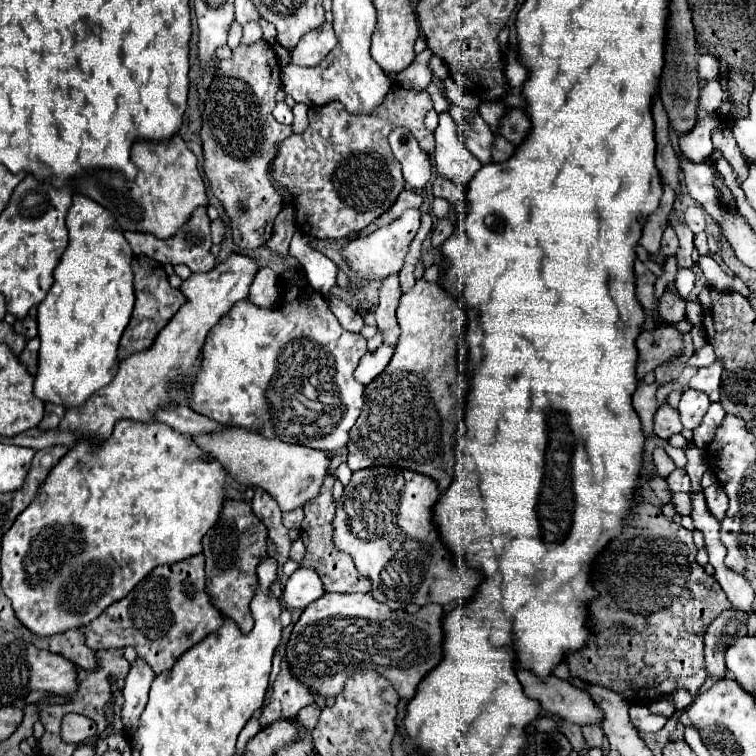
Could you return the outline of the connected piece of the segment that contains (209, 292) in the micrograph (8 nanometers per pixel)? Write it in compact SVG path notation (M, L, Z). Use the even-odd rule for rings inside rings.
M231 255L225 263L217 265L209 273L193 273L183 281L181 291L187 303L177 311L173 321L169 321L157 335L151 349L127 357L119 363L117 375L101 391L95 391L81 407L67 409L61 419L61 429L81 433L81 437L109 437L113 425L119 419L151 421L157 407L167 403L187 405L195 375L199 371L199 355L209 329L241 299L247 299L251 281L257 273L257 261L245 255Z

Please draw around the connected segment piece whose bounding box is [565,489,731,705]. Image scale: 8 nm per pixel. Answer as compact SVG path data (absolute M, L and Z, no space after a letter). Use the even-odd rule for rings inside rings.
M649 489L641 497L643 499L631 511L633 517L625 519L623 531L613 537L593 561L591 585L597 591L597 597L587 603L593 637L589 637L583 649L565 653L565 659L569 663L571 677L609 687L625 695L629 703L649 705L651 701L671 695L677 689L687 689L693 697L699 693L707 679L703 655L705 631L719 613L731 607L731 603L721 585L707 575L701 565L697 565L693 533L667 519L657 505L651 505L647 501L653 497ZM619 621L629 623L631 629L621 631L615 625Z

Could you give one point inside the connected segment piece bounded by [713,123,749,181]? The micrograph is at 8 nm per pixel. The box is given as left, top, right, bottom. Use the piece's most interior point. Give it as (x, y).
(723, 140)

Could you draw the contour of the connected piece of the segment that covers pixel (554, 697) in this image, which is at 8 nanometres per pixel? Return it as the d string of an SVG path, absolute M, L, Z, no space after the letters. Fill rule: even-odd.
M515 669L519 683L527 697L541 703L545 711L577 725L599 725L601 723L601 709L591 701L591 697L577 689L573 683L563 681L555 675L547 679L539 679L527 669Z

